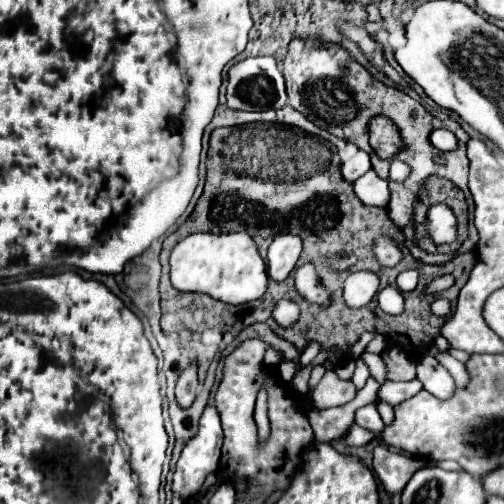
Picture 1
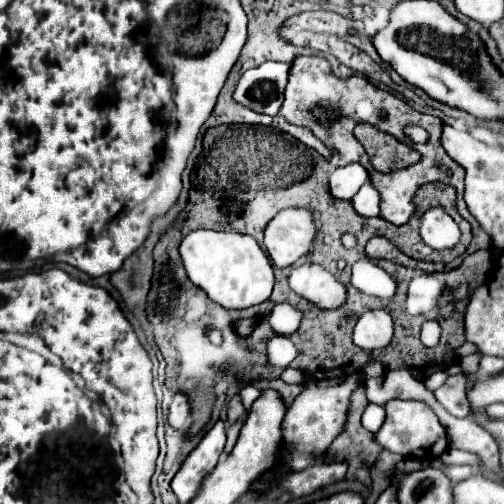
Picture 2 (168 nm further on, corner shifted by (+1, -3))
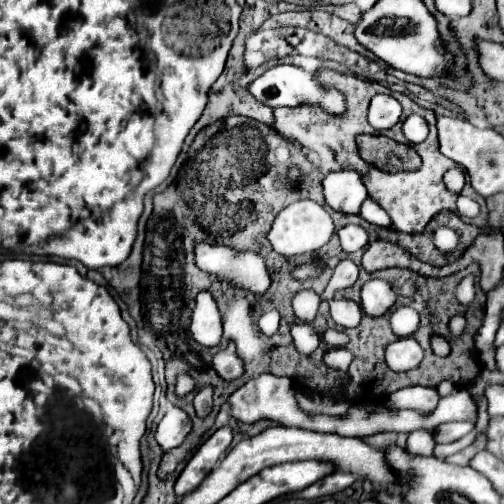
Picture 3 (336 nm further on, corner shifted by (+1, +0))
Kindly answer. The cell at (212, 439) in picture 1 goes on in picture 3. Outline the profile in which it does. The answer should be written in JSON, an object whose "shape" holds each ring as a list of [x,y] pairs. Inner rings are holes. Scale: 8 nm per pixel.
{"shape":[[[228,426],[216,430],[198,448],[198,452],[190,458],[190,462],[186,464],[186,468],[178,476],[176,486],[174,486],[176,496],[184,496],[184,494],[192,492],[192,488],[196,488],[196,484],[200,484],[200,480],[204,480],[204,476],[208,476],[208,472],[216,466],[220,456],[228,450],[230,442],[232,442],[232,430]]]}

